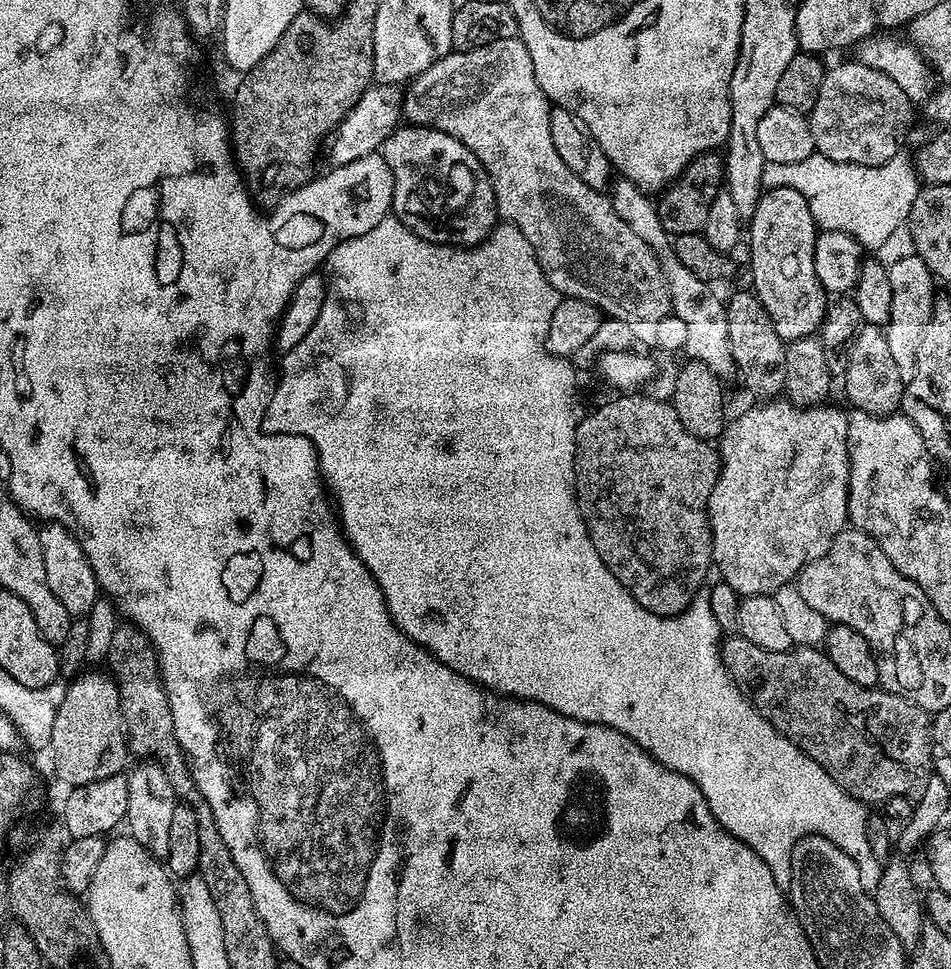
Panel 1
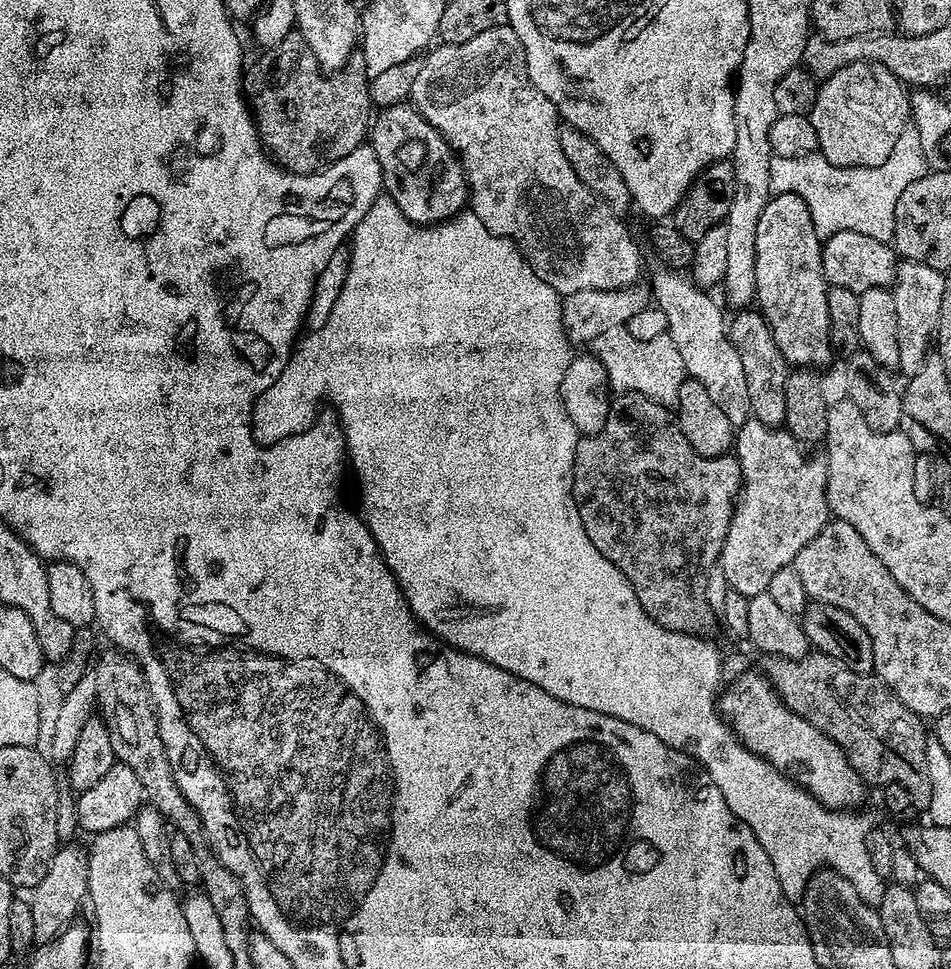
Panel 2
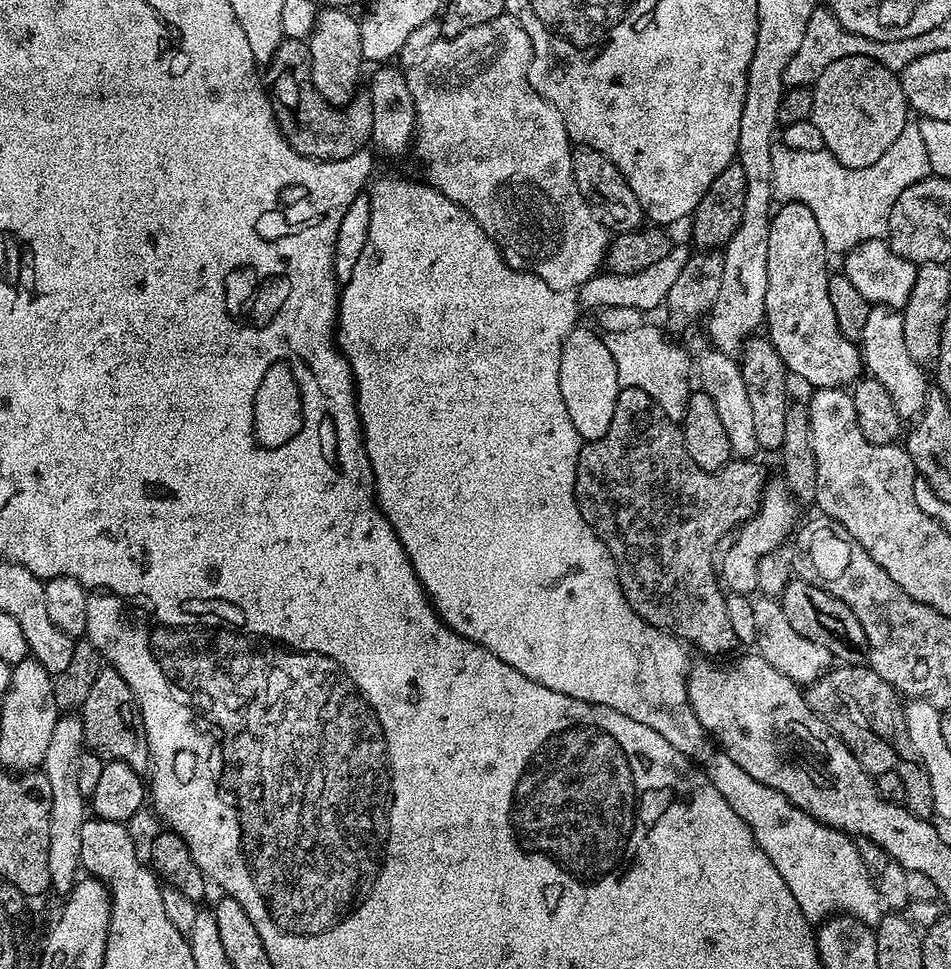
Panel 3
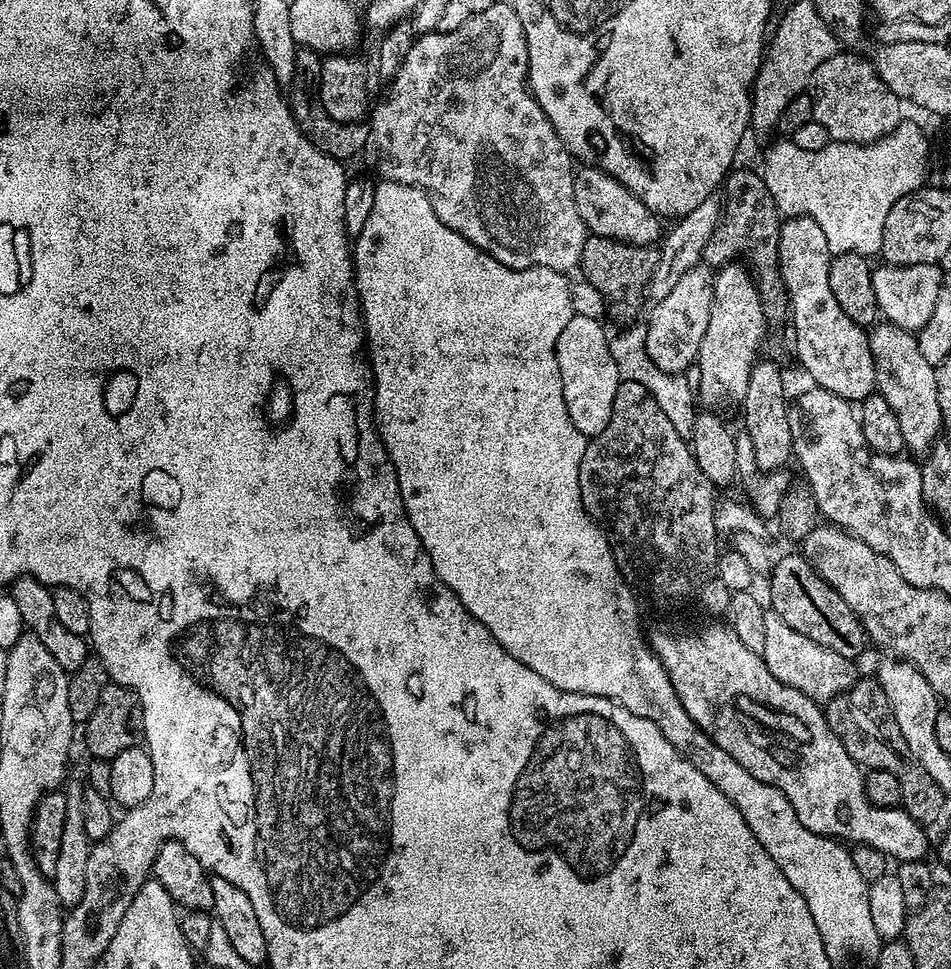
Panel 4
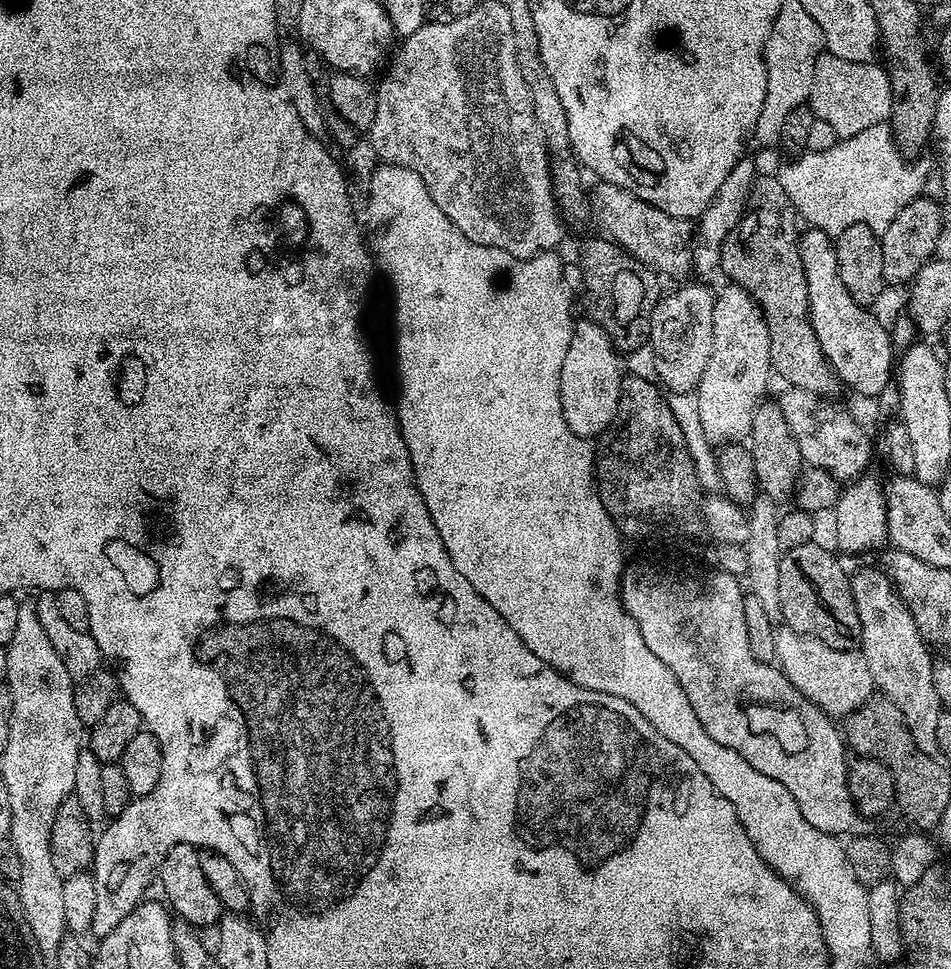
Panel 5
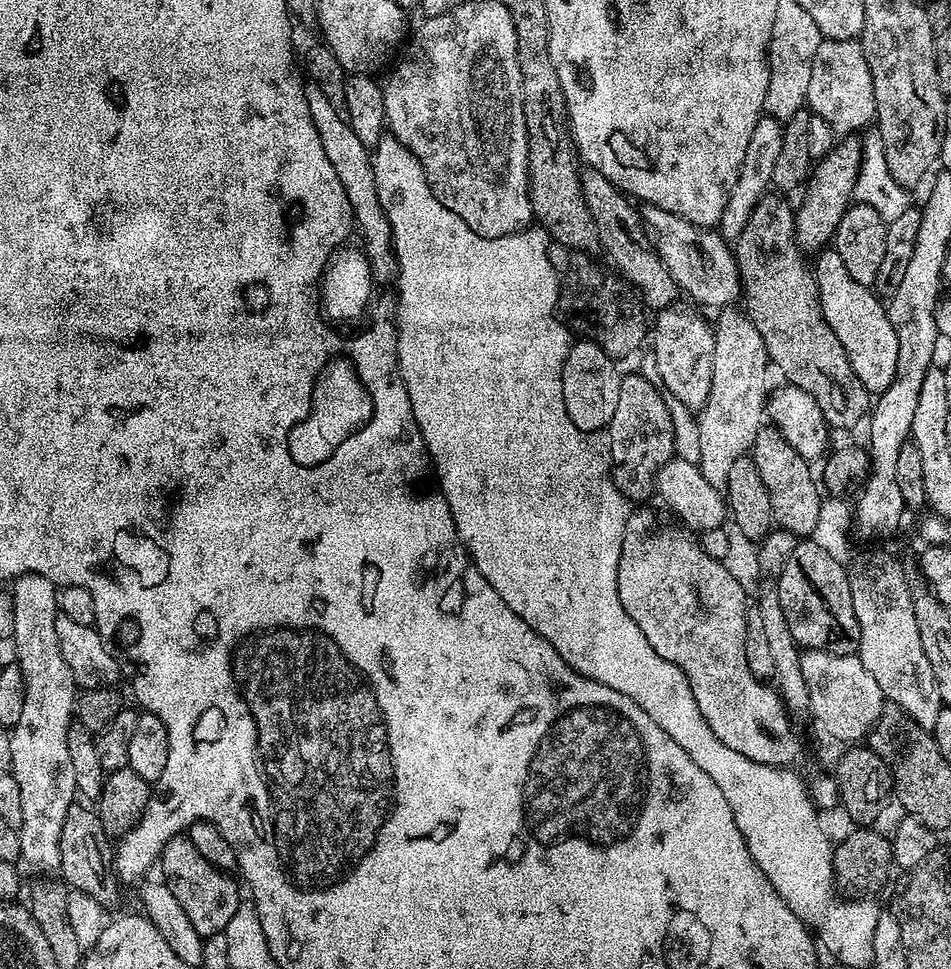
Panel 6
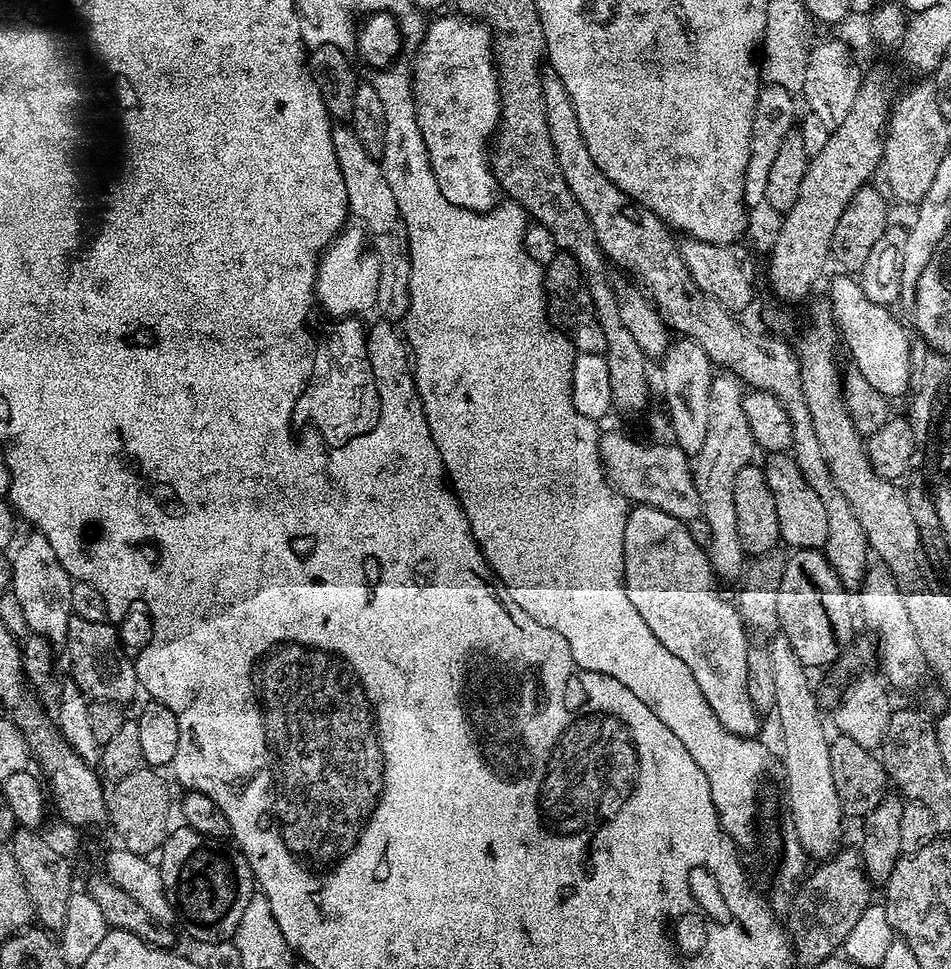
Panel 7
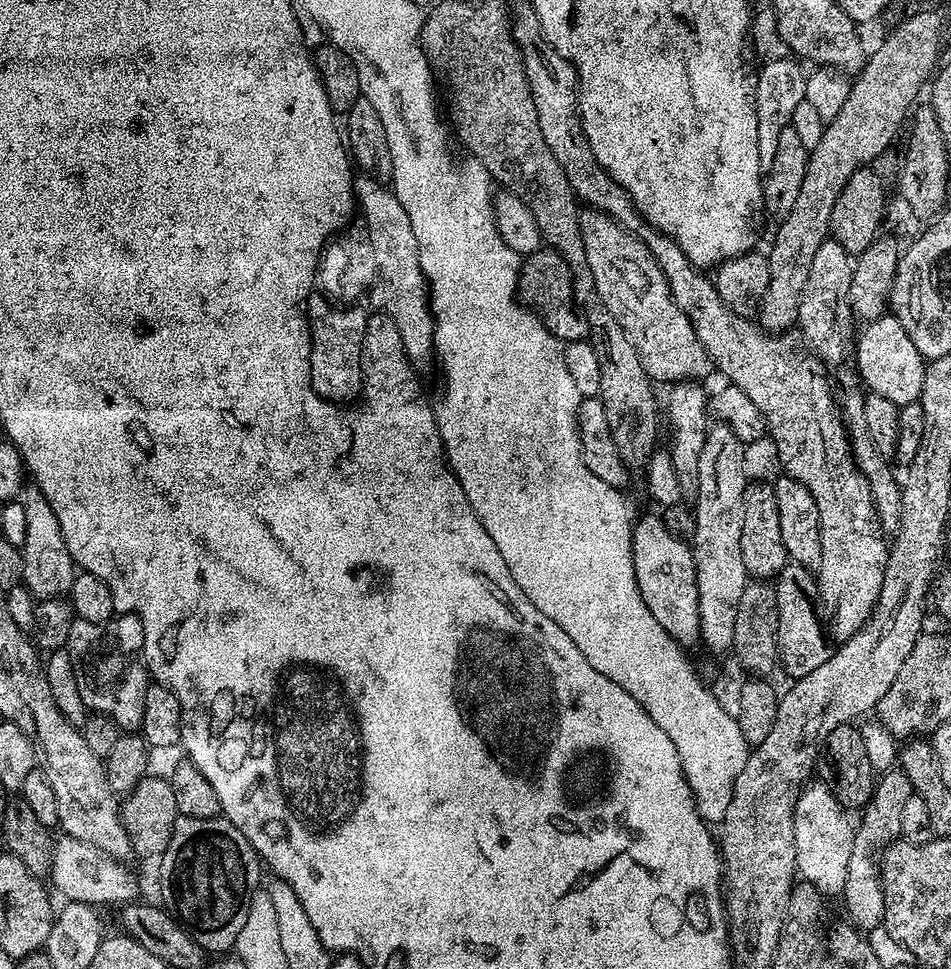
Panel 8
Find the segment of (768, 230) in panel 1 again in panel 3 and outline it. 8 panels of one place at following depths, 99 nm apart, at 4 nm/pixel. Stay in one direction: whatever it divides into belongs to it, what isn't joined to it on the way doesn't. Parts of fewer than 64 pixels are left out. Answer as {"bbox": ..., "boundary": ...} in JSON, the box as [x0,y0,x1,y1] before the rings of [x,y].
{"bbox":[766,202,862,389],"boundary":[[[799,202],[781,203],[771,218],[770,238],[766,242],[766,335],[772,341],[774,350],[778,350],[778,358],[782,358],[784,367],[795,379],[797,376],[805,380],[812,384],[813,389],[851,386],[862,376],[860,349],[853,340],[842,334],[842,330],[838,330],[838,318],[834,318],[834,306],[830,306],[830,253],[826,242],[822,242],[822,230],[818,230],[818,221],[814,214],[810,214],[808,207]]]}

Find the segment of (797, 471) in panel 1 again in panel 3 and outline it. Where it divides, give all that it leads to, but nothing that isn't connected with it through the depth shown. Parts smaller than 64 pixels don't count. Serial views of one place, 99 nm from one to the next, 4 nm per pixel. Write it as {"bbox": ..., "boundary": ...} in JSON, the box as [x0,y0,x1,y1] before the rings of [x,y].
{"bbox":[718,479,798,594],"boundary":[[[769,479],[764,496],[760,500],[760,508],[739,526],[738,531],[732,536],[730,550],[719,561],[718,576],[729,593],[752,594],[757,591],[758,562],[766,554],[777,551],[781,547],[780,543],[793,535],[798,524],[796,508],[798,509],[798,501],[783,479]]]}

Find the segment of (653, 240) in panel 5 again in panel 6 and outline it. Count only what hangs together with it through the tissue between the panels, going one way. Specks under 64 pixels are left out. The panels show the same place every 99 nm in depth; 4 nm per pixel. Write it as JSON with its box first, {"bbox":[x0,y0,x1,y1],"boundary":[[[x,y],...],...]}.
{"bbox":[642,204,741,310],"boundary":[[[653,204],[643,209],[642,215],[644,231],[652,242],[652,249],[683,295],[685,292],[690,299],[715,310],[735,305],[741,299],[736,254],[719,231],[686,222],[686,218],[678,218],[678,214],[670,214],[670,210],[662,210]]]}

